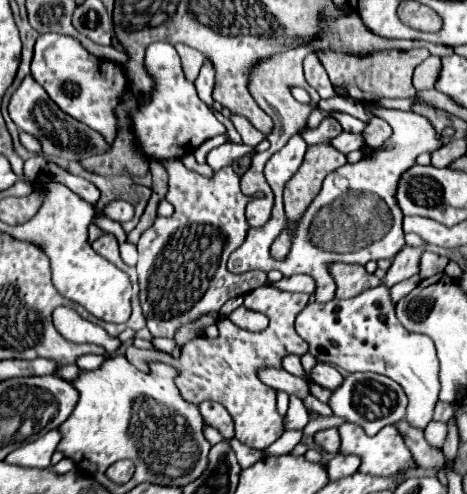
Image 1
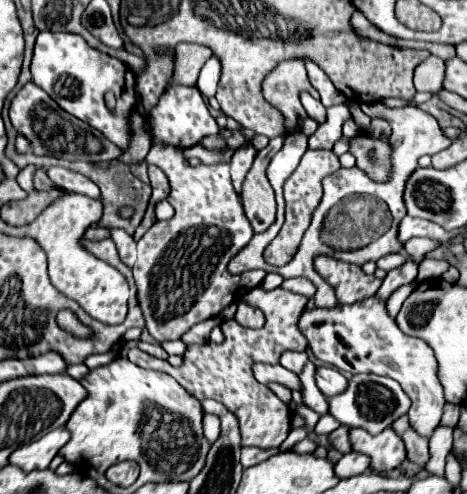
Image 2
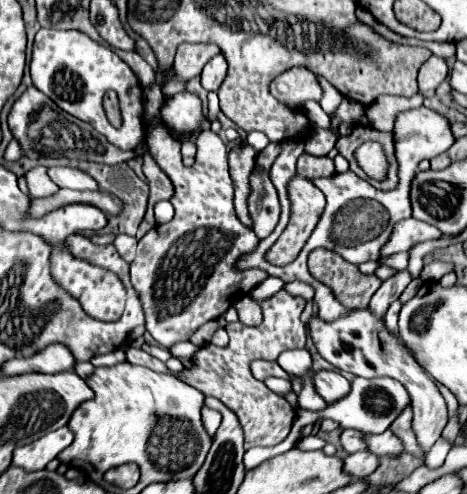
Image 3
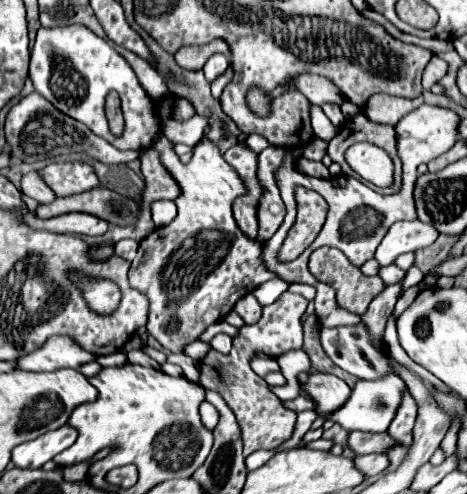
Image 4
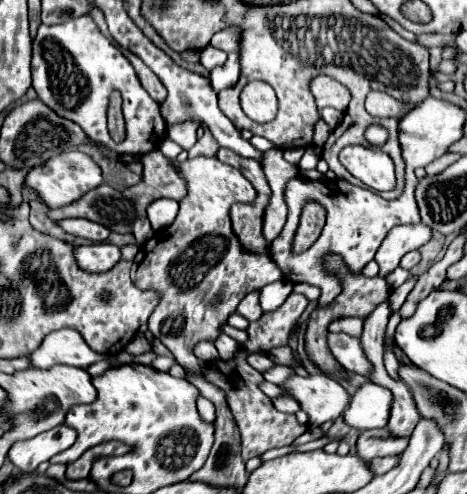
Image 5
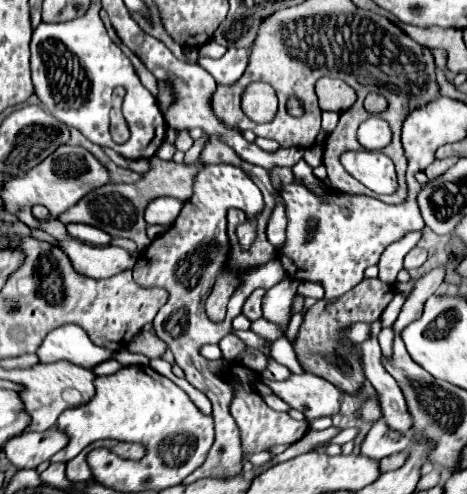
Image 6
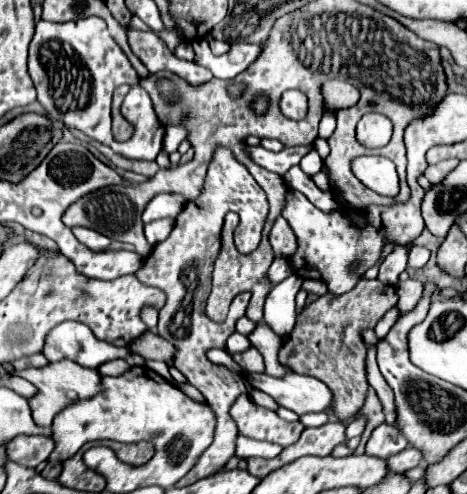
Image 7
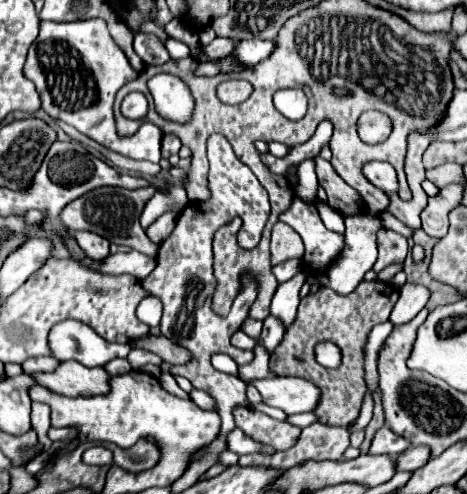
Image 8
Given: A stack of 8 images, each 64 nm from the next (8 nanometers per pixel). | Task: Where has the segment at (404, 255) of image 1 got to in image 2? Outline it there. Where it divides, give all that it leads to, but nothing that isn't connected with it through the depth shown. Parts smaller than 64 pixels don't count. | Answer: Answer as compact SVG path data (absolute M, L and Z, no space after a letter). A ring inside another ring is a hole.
M406 260L404 266L394 268L394 270L388 272L388 276L384 278L382 286L376 292L376 298L382 300L382 302L386 302L394 290L398 290L404 284L410 284L416 278L416 274L418 274L418 266L412 264L412 260Z

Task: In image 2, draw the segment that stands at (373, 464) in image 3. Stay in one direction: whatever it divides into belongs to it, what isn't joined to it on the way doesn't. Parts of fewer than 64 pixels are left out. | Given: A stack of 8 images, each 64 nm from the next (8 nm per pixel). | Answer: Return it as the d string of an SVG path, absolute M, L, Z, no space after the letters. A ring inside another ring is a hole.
M360 452L344 454L342 460L336 462L336 474L340 478L350 478L350 476L364 474L364 472L368 472L368 468L370 468L370 458L360 454Z

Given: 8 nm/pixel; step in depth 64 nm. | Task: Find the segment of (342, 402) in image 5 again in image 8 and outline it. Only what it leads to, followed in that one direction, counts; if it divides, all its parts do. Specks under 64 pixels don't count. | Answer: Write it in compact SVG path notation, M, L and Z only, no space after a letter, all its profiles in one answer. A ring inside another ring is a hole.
M268 376L264 380L252 380L250 384L260 392L264 404L280 408L286 414L312 412L316 398L320 398L320 390L300 378Z

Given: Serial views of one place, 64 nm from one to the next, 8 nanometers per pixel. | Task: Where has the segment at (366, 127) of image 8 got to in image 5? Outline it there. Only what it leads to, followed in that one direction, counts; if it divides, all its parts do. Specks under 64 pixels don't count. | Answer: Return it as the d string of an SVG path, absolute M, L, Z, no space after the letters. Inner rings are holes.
M372 124L364 130L364 138L370 146L382 146L388 140L388 130L378 126L378 124Z

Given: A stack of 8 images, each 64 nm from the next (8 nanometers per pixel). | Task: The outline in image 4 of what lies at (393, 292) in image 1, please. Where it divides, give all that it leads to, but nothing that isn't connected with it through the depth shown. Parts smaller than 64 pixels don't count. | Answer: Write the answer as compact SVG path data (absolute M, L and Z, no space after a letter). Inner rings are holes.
M393 314L389 316L386 324L384 343L386 344L385 347L388 350L388 353L394 360L401 365L406 366L412 372L420 375L425 382L431 383L434 387L442 390L443 392L448 392L448 387L442 381L428 372L425 368L412 361L404 349L400 346L396 330L396 319Z

